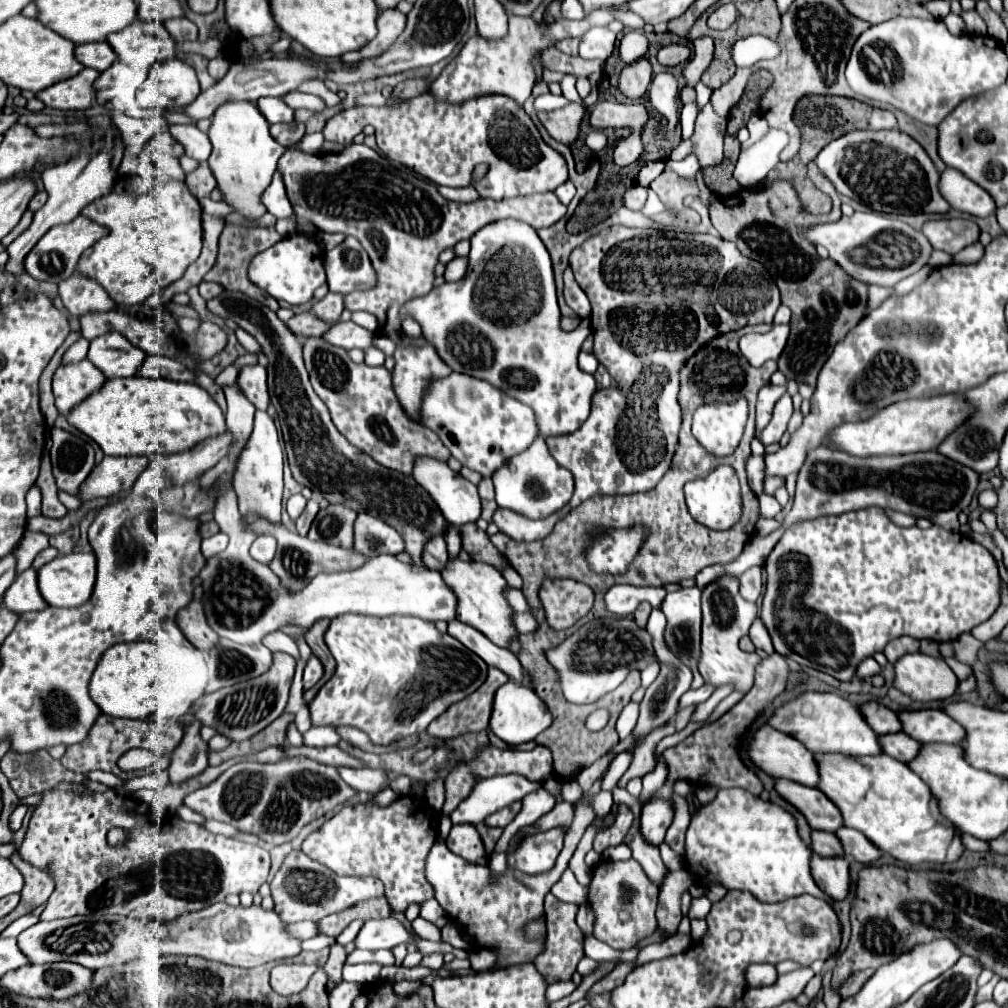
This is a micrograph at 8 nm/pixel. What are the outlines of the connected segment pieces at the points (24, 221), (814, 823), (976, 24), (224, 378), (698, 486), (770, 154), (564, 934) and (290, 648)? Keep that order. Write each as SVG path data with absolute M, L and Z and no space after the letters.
M25 211L25 215L21 217L21 221L15 225L15 229L1 239L1 245L3 245L3 247L9 247L9 243L13 243L13 241L31 225L31 221L33 221L33 211Z
M775 779L775 791L805 815L811 829L835 833L843 825L839 809L817 787L805 787L787 779Z
M975 9L966 11L966 29L970 34L987 35L987 25L985 25L985 21L981 19L981 16Z
M231 365L231 367L227 367L227 369L223 369L223 371L219 373L219 377L215 379L215 383L223 389L223 387L227 387L227 385L235 383L235 381L237 381L237 375L239 375L239 369Z
M719 465L713 473L709 473L705 479L697 479L688 482L684 486L685 501L691 516L699 523L703 523L709 529L731 529L735 523L739 523L741 515L741 489L739 479L735 471L727 465Z
M771 129L763 139L743 151L739 155L739 163L735 167L735 179L741 187L749 189L761 183L767 173L779 163L779 153L787 145L789 137L785 131Z
M551 893L545 897L547 949L535 959L535 967L547 979L549 985L555 983L555 981L567 981L567 979L571 979L573 973L577 971L579 961L585 957L585 951L583 951L583 939L585 937L583 937L583 931L575 923L575 915L577 915L577 905L563 903L557 897L553 897Z
M273 631L271 635L265 635L261 643L263 643L267 649L271 649L271 651L287 651L287 653L293 655L295 659L299 657L299 649L297 649L295 641L293 641L289 635L281 633L281 631Z

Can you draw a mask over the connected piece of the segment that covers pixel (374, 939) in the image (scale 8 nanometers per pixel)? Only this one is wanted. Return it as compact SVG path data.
M393 917L387 919L377 919L377 921L367 921L359 935L355 937L355 947L357 949L367 949L367 951L379 951L379 949L393 949L399 943L411 943L413 937L407 933L403 923L399 923Z

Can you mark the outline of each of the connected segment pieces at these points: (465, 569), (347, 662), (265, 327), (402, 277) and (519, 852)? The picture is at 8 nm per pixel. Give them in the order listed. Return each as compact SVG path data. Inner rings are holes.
M455 559L451 563L447 563L447 567L443 569L443 579L445 583L455 591L459 605L457 605L457 615L459 621L475 627L477 631L481 631L485 637L489 637L495 645L499 647L509 647L509 641L513 635L517 635L513 623L511 623L511 613L513 609L509 607L509 603L503 597L503 589L505 589L505 579L503 575L487 563L465 563L461 559Z
M339 615L331 621L325 643L337 663L333 677L309 701L309 715L313 725L355 727L369 735L375 745L391 745L403 737L425 731L427 723L439 717L451 703L465 699L487 677L487 665L481 657L461 645L449 633L439 633L433 623L417 617L367 617L367 615Z
M223 291L219 297L211 299L207 307L211 313L223 319L233 319L241 329L245 329L261 343L263 353L269 359L269 395L277 409L289 465L295 479L315 493L319 485L319 495L329 503L341 503L357 513L365 511L391 523L391 527L395 527L395 531L399 531L399 535L405 539L405 551L411 557L411 565L427 567L421 559L423 543L435 535L443 535L449 523L443 519L439 507L435 511L435 501L431 495L427 495L427 491L423 491L423 487L419 489L419 483L415 483L411 475L385 469L369 455L363 455L363 451L359 451L339 433L329 417L327 405L317 397L309 383L309 375L303 365L301 339L293 335L269 307L243 293Z
M295 143L291 147L285 147L285 153L279 159L277 169L283 177L287 197L299 221L313 223L319 231L351 235L363 245L363 249L367 251L377 271L379 283L369 291L355 291L345 295L343 305L349 311L367 311L375 315L379 323L377 333L389 337L399 347L403 343L413 343L413 339L401 339L403 331L399 323L399 309L409 299L423 297L433 289L433 279L435 279L433 269L437 265L437 257L441 251L455 247L463 239L469 239L471 235L475 235L475 231L479 231L491 221L511 217L517 221L525 221L535 229L541 229L541 227L555 225L567 213L567 207L555 197L555 193L535 193L535 195L523 195L523 197L513 197L503 201L477 199L471 203L451 203L437 193L435 183L423 179L421 175L417 175L407 167L391 165L389 159L385 159L383 155L379 155L377 151L373 151L363 143L351 145L343 153L315 153L315 155L301 151L299 143Z
M551 829L521 839L515 851L507 857L507 867L529 875L549 871L555 865L559 851L563 849L563 837L565 835L561 829Z

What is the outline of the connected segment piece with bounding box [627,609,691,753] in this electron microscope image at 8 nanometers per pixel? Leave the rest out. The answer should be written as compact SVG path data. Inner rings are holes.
M653 609L651 615L649 615L649 621L647 621L647 631L653 635L653 643L655 643L655 655L657 655L657 661L661 663L661 671L659 671L659 677L647 687L641 703L639 703L639 719L637 719L637 725L633 729L633 745L627 749L629 753L635 751L635 747L657 727L663 727L667 725L669 721L673 721L675 713L677 713L677 703L679 703L679 697L689 689L691 685L691 671L677 659L675 653L671 653L663 643L663 631L665 631L665 615L661 613L661 609Z

